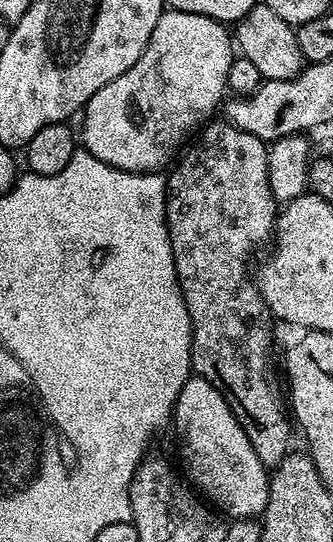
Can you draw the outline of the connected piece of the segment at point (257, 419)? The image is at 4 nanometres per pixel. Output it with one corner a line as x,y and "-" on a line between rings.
228,121
215,122
210,122
200,132
201,140
180,156
181,164
177,168
174,166
168,172
165,220
169,226
177,283
193,326
192,370
211,381
211,385
223,393
227,405
231,405
231,413
235,413
239,425
243,425
247,441
251,441
251,449
255,449
266,469
272,469
279,466
290,450
291,415
286,404
284,407
277,400
273,383
269,380
269,350
273,347
275,320
259,293
251,267
249,271
249,258
256,247
263,246
265,242
268,244
274,238
279,204
271,193
266,140

